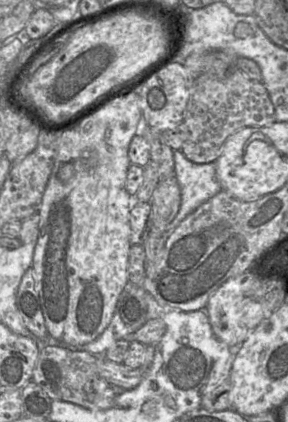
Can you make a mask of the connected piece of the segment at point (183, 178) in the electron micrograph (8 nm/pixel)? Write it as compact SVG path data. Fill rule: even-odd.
M180 150L174 151L173 161L180 188L180 205L177 214L161 234L167 238L190 213L222 190L214 163L192 163Z

